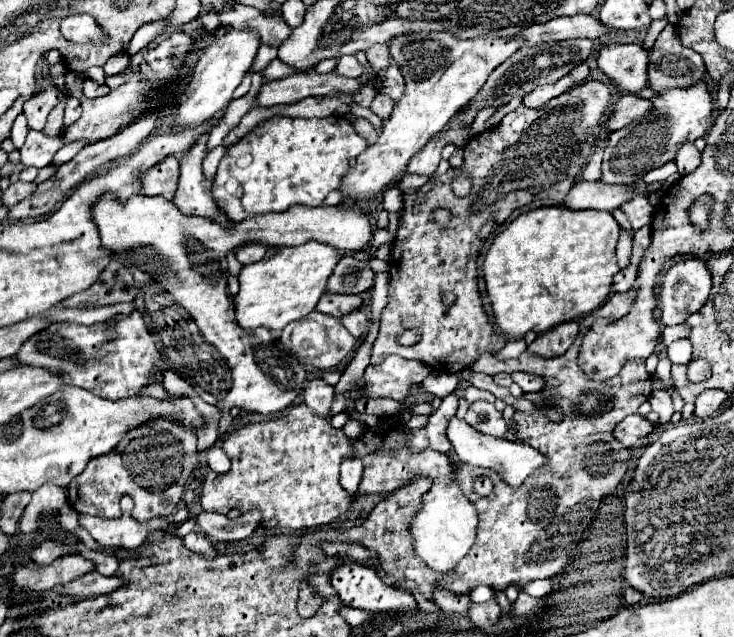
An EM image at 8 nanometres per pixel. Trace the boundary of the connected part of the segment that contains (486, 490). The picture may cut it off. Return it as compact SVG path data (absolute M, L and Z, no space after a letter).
M478 476L478 478L474 480L474 492L476 492L478 496L488 496L488 494L492 492L492 480L486 478L486 476Z

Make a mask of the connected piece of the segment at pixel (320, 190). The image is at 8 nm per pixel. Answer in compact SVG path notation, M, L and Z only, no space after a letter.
M340 114L308 120L270 118L230 146L220 160L212 194L232 222L242 222L254 214L284 212L296 204L320 206L328 192L338 188L350 158L356 158L366 146L368 142Z

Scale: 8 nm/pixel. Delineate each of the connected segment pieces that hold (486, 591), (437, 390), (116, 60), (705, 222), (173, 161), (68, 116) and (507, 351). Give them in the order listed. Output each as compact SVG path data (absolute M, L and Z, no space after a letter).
M476 586L474 592L470 592L470 598L472 598L472 602L482 604L486 600L496 600L496 592L492 588L488 588L488 586Z
M436 374L436 376L428 376L422 386L426 392L438 396L438 398L444 398L448 396L450 392L456 390L460 382L460 374Z
M118 52L118 54L114 54L114 56L108 58L108 62L104 64L104 72L106 72L106 76L120 74L120 72L128 66L128 62L130 62L130 54L126 54L126 52Z
M700 196L694 206L688 208L690 224L698 230L706 230L710 226L710 208L714 206L714 196Z
M170 156L154 164L142 174L142 188L146 188L146 196L162 196L172 200L178 182L178 158Z
M66 96L66 108L64 108L64 126L74 124L82 113L81 103L77 98Z
M514 340L514 342L506 342L506 346L500 352L496 352L494 356L500 358L500 360L508 360L508 358L518 358L524 350L526 350L526 342Z

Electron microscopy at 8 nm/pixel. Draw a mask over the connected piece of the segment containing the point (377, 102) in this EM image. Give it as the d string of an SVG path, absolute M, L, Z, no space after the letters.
M378 92L378 96L374 98L374 102L372 102L370 108L372 108L372 112L376 112L382 120L388 120L388 118L390 118L390 112L392 112L392 108L394 108L394 100L390 100L390 96Z

